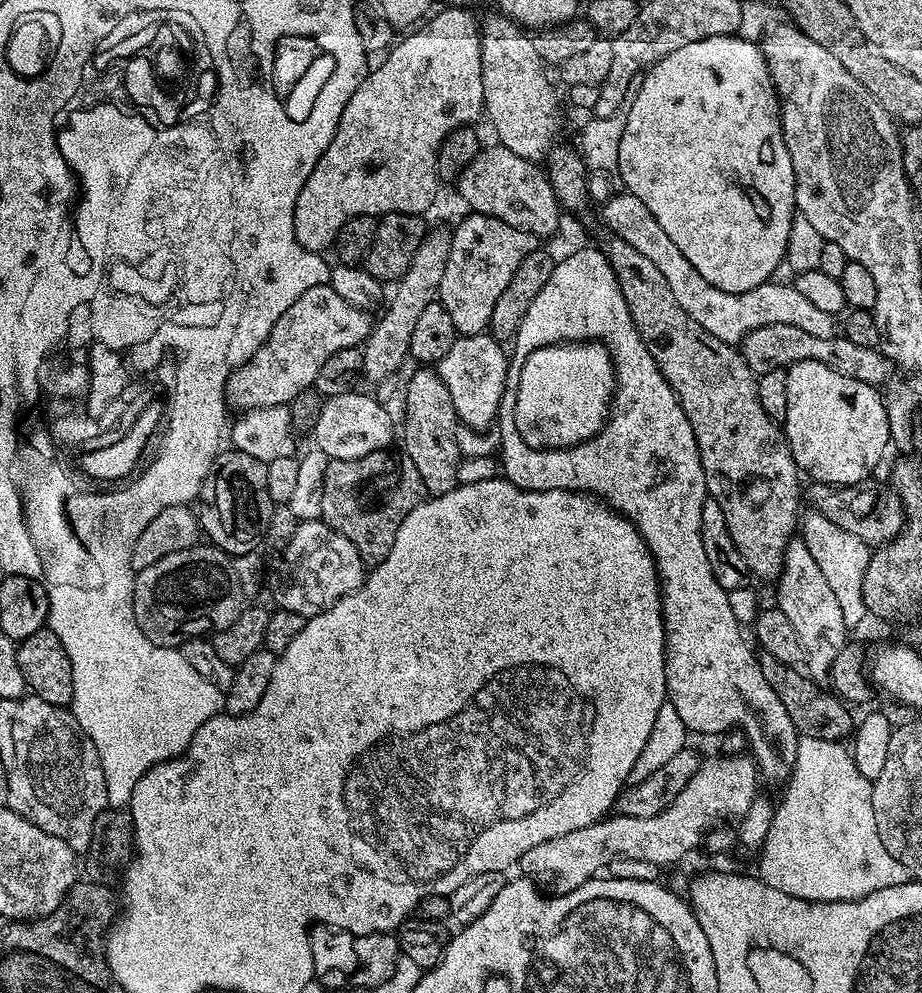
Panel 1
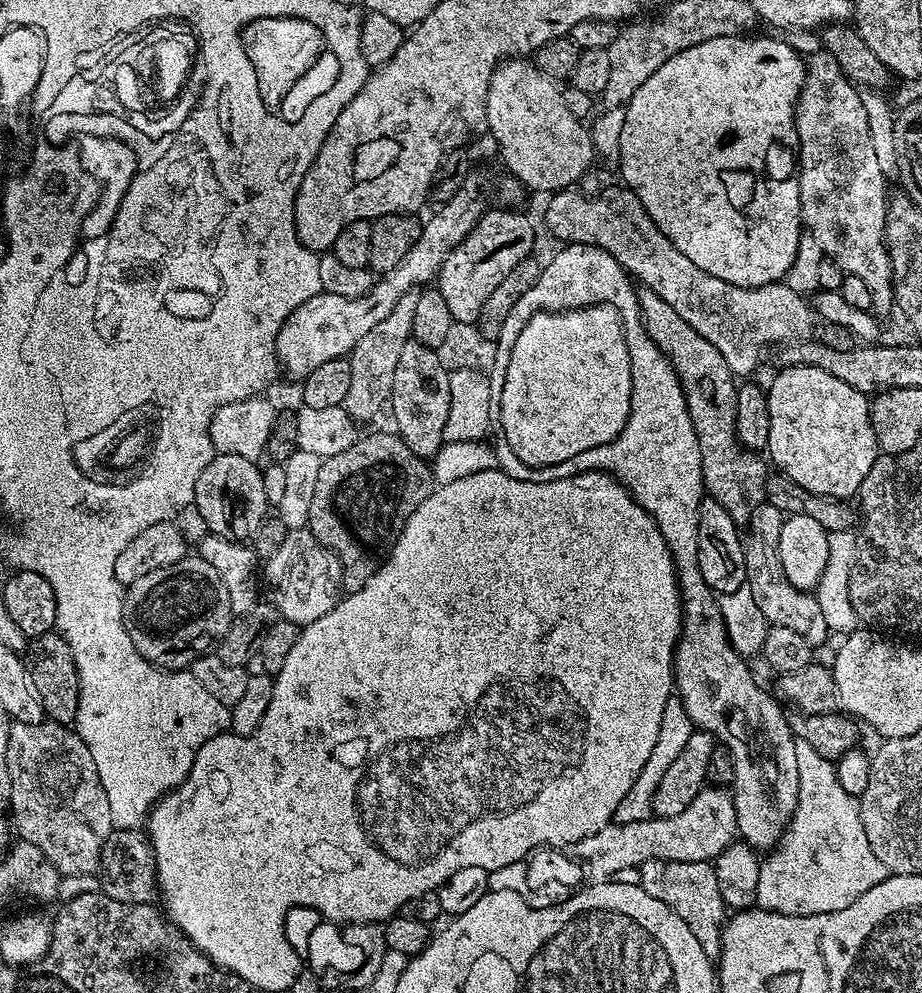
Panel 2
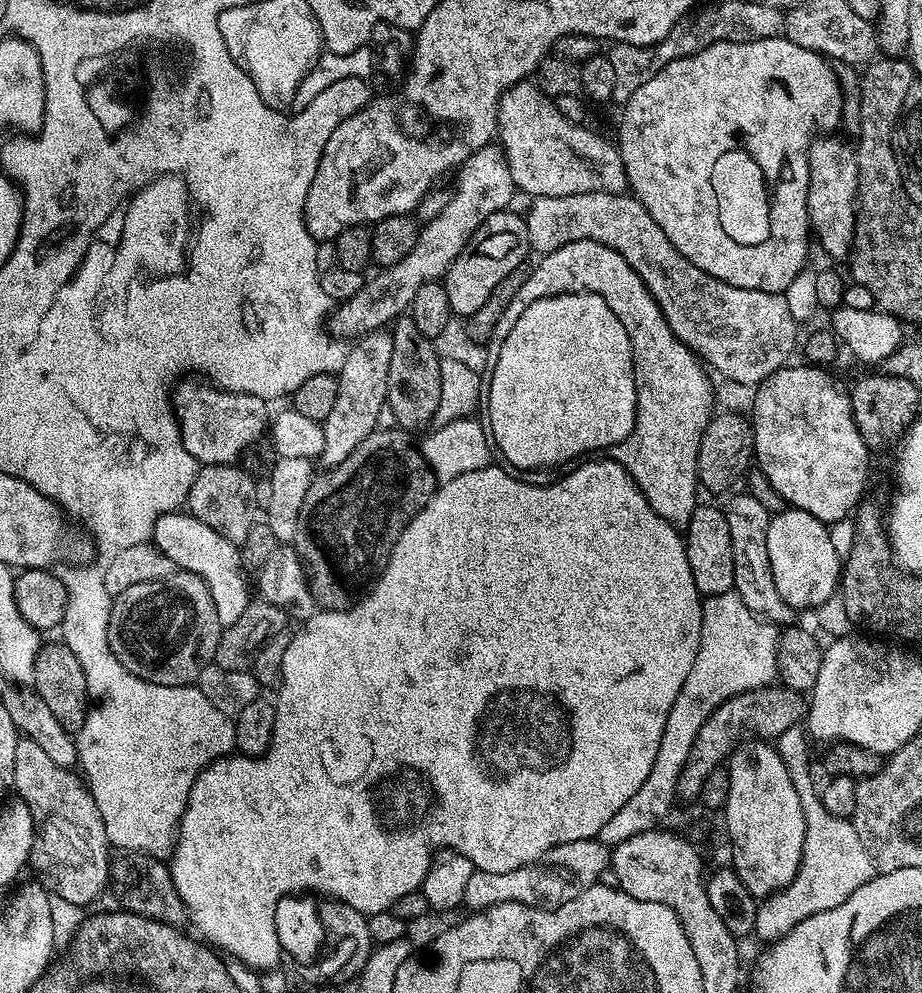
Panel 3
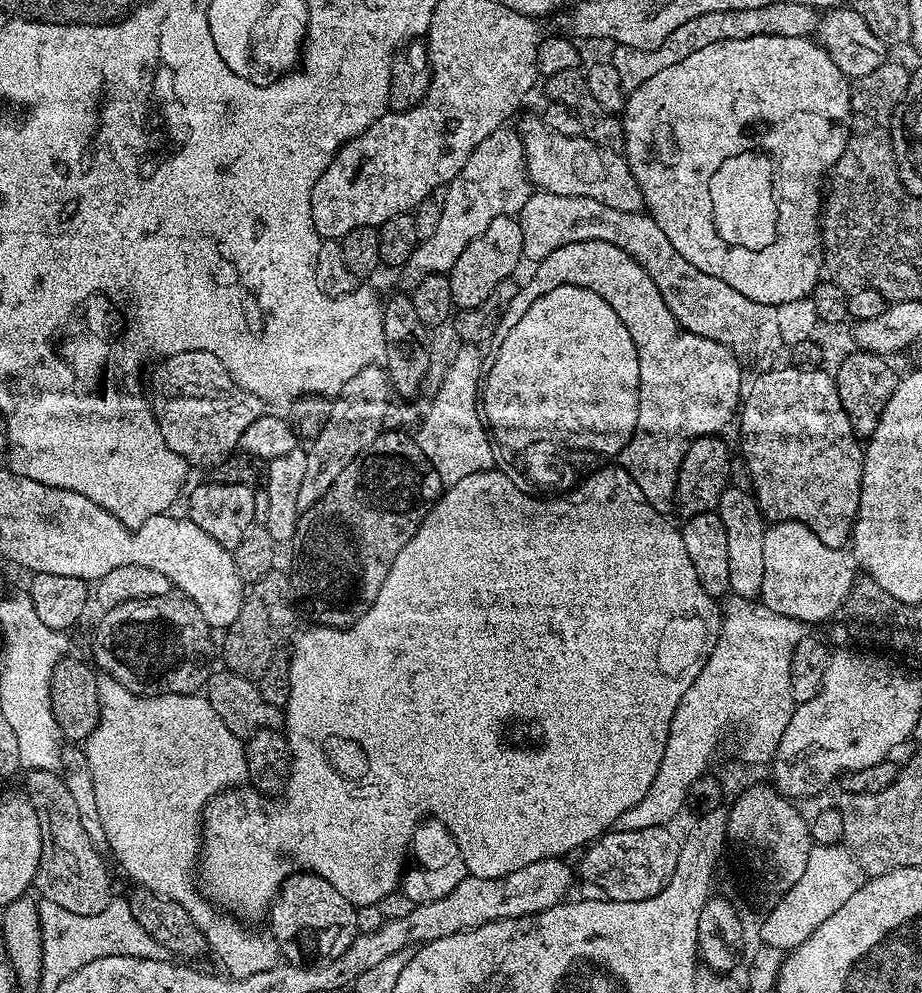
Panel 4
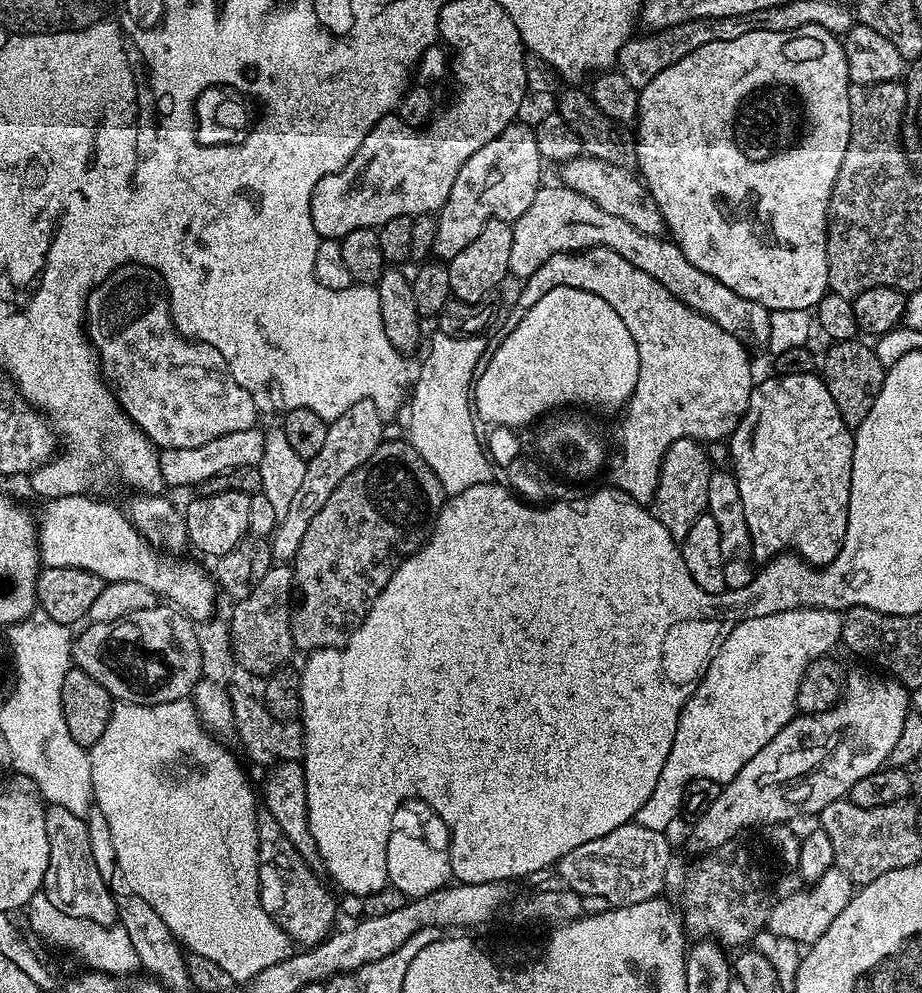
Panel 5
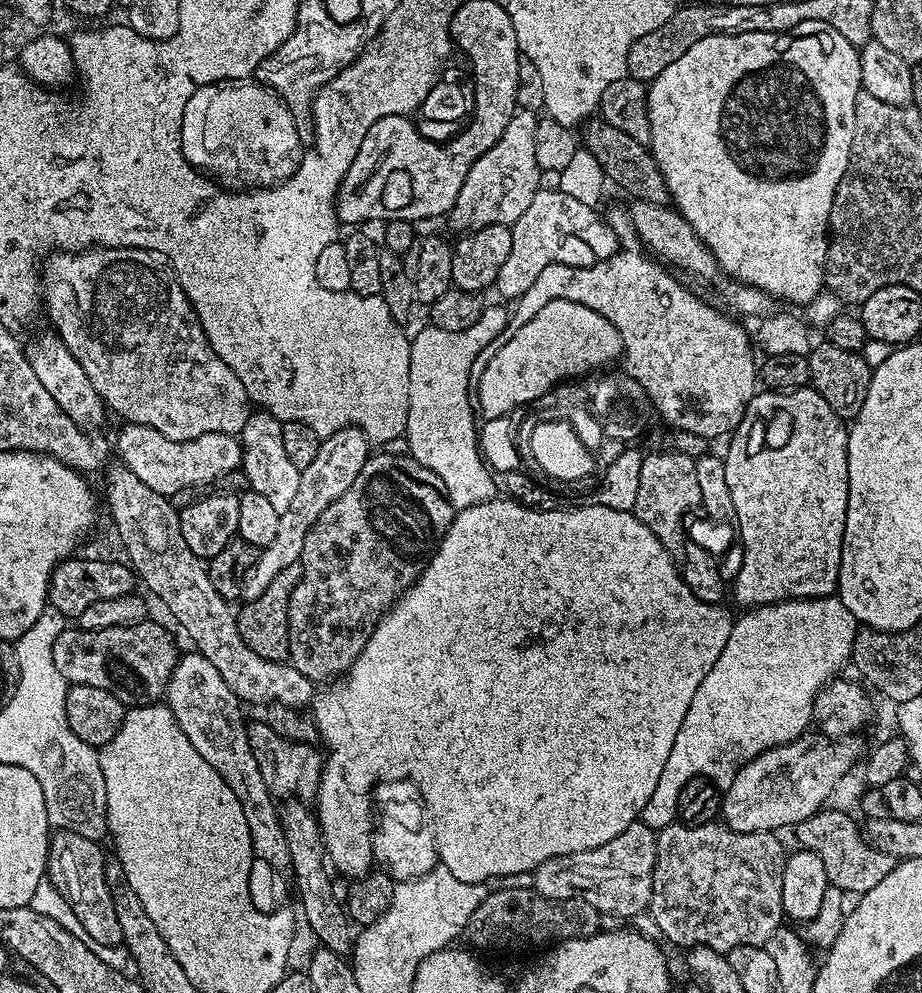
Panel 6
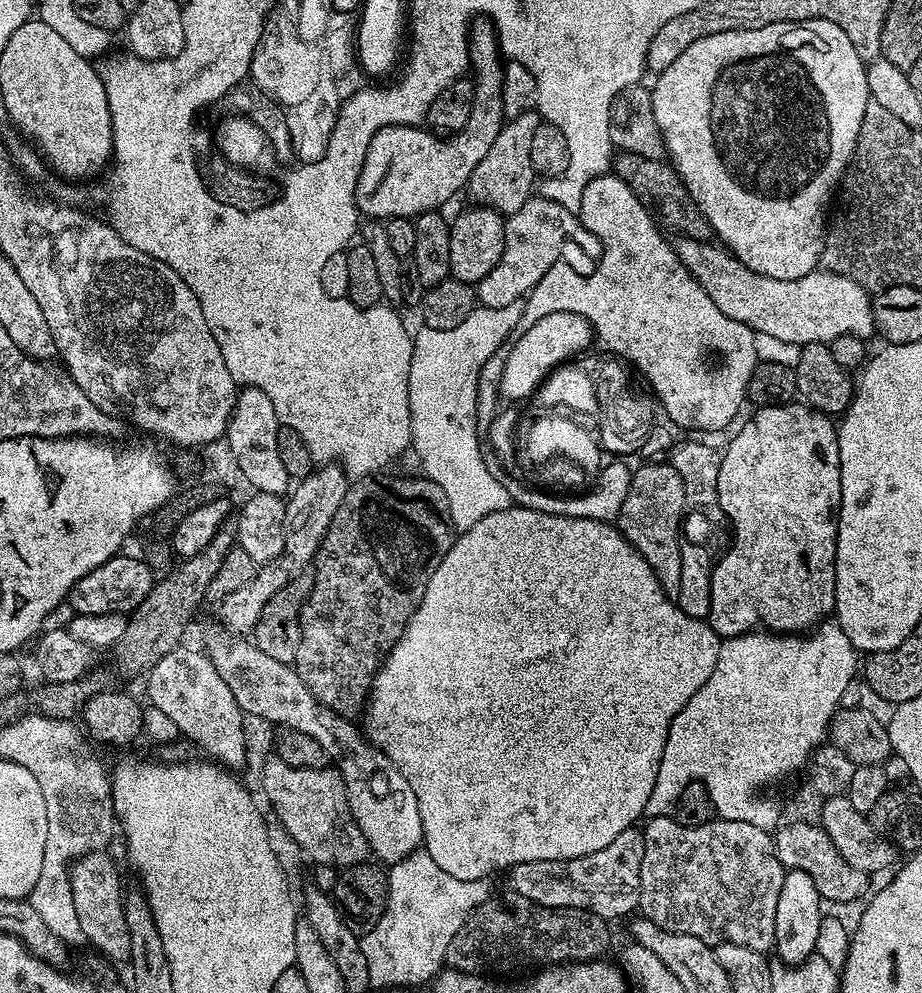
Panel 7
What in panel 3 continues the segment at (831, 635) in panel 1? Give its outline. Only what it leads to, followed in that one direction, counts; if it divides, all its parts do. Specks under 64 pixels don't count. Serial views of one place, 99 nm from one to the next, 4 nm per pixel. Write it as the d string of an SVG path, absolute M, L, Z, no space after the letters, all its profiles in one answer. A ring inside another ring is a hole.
M746 490L737 491L736 494L737 496L724 508L726 523L730 526L730 550L734 554L732 587L754 615L777 626L791 625L794 609L784 601L782 594L778 594L778 586L774 586L770 558L766 554L766 534L770 514L766 506L762 506L762 502L758 502L758 498L754 498Z

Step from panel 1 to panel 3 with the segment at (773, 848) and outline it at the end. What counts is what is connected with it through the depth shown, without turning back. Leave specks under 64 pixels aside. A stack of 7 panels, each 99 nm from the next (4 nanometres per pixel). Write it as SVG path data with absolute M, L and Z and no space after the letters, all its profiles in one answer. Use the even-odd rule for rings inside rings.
M795 727L782 733L774 744L798 790L798 798L806 818L806 838L802 842L802 862L798 866L798 874L794 874L794 878L780 892L771 893L761 908L759 905L755 909L754 932L755 935L760 935L764 942L781 940L786 934L790 934L790 930L794 930L794 926L798 926L798 922L814 914L822 914L822 910L834 910L834 906L842 906L842 902L846 902L846 898L850 898L850 894L854 894L858 886L866 886L866 882L870 882L874 875L870 854L866 846L862 846L862 838L858 838L851 819L828 812L823 799L818 795L818 788L812 785L812 772L808 769L808 752L804 749L804 740L806 741L805 733L799 727Z

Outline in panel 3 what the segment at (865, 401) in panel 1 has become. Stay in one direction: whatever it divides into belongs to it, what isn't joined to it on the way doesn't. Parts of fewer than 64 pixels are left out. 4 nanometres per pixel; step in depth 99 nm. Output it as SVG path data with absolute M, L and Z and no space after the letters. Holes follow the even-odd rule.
M820 366L792 367L779 368L755 389L756 397L752 400L750 411L756 447L754 464L762 470L770 486L782 494L785 505L806 510L806 514L831 526L839 520L849 519L861 503L865 495L864 483L868 480L870 450L862 442L862 434L858 434L851 395L840 389L839 382L828 373L831 371Z

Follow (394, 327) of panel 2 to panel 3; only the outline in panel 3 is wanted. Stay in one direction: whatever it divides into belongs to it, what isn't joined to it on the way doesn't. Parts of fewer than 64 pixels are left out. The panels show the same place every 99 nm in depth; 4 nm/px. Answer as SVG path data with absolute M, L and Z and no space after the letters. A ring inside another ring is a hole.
M391 331L368 332L359 337L355 344L349 349L346 362L338 373L338 402L334 402L334 410L330 410L330 414L322 421L324 445L318 460L319 463L324 463L325 469L337 468L342 462L346 462L352 451L371 432L376 431L381 423L380 415L385 415L386 412L386 378L390 378L390 357L394 354Z

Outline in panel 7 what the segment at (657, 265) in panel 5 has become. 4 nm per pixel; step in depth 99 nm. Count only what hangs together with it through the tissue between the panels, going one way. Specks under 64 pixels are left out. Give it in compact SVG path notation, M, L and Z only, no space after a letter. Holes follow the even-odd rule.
M534 194L522 206L522 210L511 213L505 219L502 258L498 266L494 266L494 270L490 270L490 274L486 274L486 278L475 285L477 301L485 309L490 309L510 306L510 302L524 300L532 287L540 281L542 274L546 274L550 266L558 263L556 248L562 247L567 240L581 244L585 254L592 258L599 258L604 252L602 241L588 231L576 212L558 206L558 202L548 200L542 195Z

